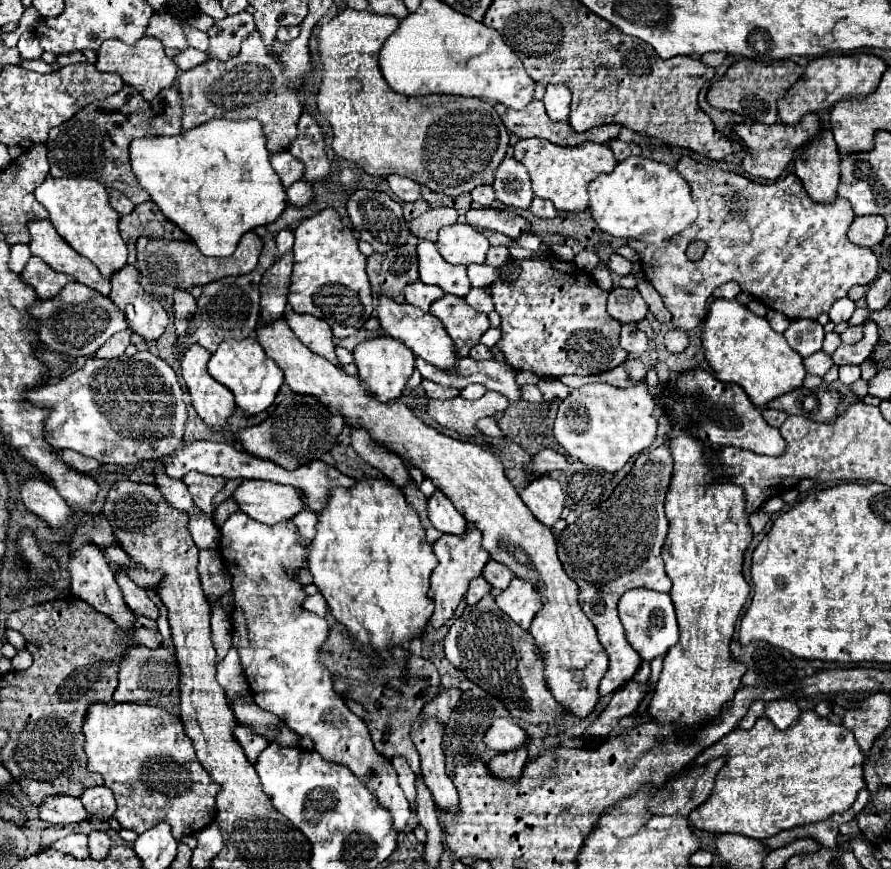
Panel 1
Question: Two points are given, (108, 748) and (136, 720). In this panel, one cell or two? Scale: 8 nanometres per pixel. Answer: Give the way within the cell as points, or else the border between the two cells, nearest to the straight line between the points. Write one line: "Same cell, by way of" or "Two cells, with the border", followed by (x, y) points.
Same cell, by way of (114, 740)

